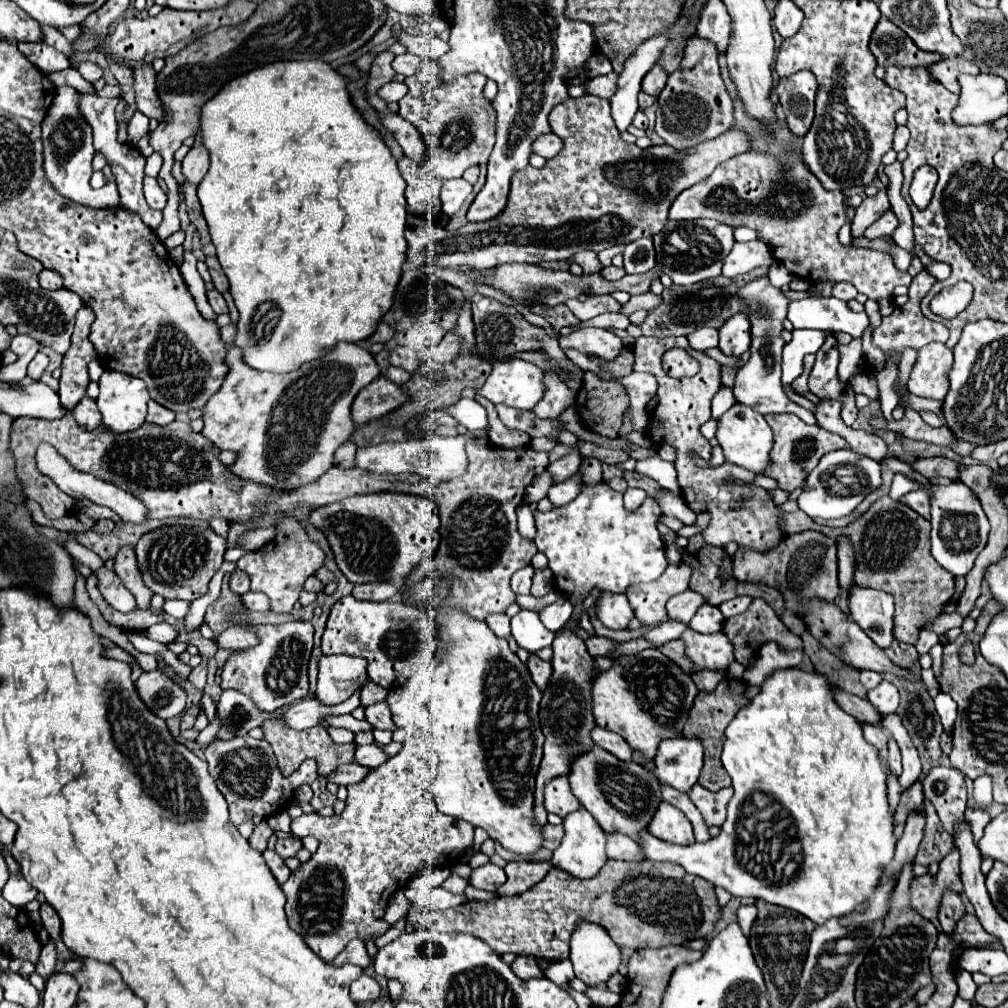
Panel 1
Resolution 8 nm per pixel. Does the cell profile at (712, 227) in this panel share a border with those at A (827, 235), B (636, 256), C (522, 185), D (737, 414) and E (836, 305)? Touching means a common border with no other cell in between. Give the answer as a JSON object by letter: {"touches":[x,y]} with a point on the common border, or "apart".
{"A":{"touches":[702,218]},"B":{"touches":[655,251]},"C":{"touches":[660,230]},"D":"apart","E":"apart"}

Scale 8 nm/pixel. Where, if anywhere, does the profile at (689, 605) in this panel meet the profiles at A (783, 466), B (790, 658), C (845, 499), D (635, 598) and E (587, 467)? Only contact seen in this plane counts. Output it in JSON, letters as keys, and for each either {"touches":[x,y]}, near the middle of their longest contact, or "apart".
{"A":"apart","B":"apart","C":"apart","D":{"touches":[668,599]},"E":"apart"}

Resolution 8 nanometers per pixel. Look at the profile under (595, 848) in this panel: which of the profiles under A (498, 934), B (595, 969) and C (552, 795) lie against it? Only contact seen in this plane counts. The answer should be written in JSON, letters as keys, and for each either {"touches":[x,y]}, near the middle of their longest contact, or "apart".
{"A":{"touches":[578,876]},"B":"apart","C":{"touches":[572,811]}}

